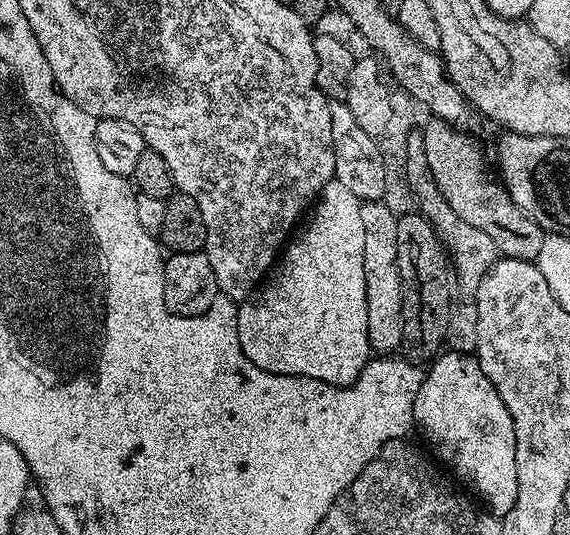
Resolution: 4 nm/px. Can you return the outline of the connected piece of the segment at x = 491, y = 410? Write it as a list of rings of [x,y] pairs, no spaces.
[[[445,351],[428,368],[430,369],[425,373],[413,404],[413,420],[416,428],[425,429],[425,437],[429,440],[430,447],[467,484],[473,485],[472,492],[484,502],[489,512],[503,515],[511,511],[511,507],[515,507],[515,495],[519,495],[519,479],[515,471],[515,423],[511,423],[511,411],[507,411],[491,379],[483,375],[483,367],[479,367],[476,356],[469,354],[468,357],[465,353]]]

